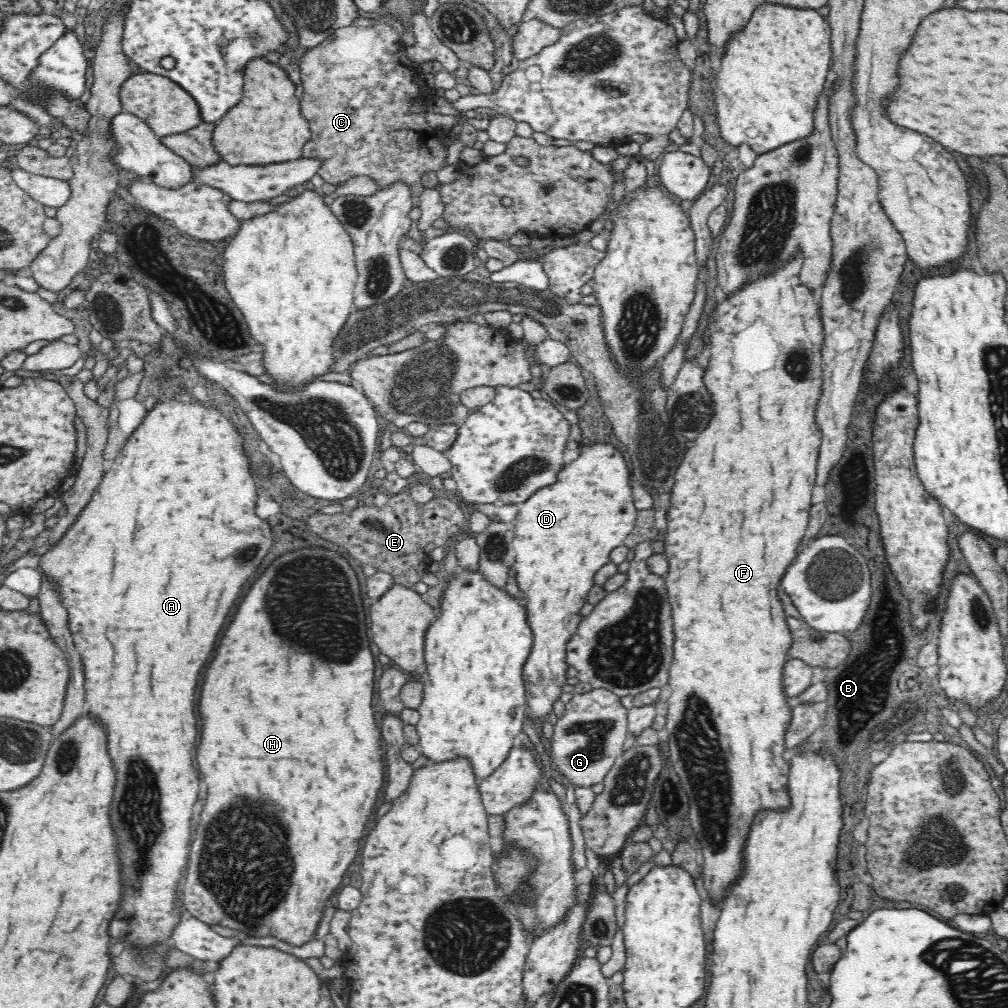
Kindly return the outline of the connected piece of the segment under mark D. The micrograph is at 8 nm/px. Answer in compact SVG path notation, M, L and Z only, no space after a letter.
M594 442L579 444L578 456L570 463L564 464L554 486L544 486L536 490L530 498L520 503L514 520L515 535L513 548L516 551L516 580L522 590L527 612L527 621L533 632L533 645L530 656L523 666L526 685L528 713L534 722L545 722L552 704L560 698L562 686L566 684L566 649L564 644L576 634L576 626L581 615L578 610L586 603L586 596L594 586L594 574L605 564L610 563L609 554L616 546L622 545L626 536L635 528L638 509L634 506L632 487L628 483L631 476L626 460L612 444Z

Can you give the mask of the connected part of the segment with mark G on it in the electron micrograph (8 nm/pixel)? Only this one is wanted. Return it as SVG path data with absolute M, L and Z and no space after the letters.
M592 689L574 694L564 704L564 712L558 717L552 732L552 742L545 755L550 759L551 771L562 775L563 783L575 788L591 788L603 784L618 756L623 754L628 736L628 709L620 703L620 697L610 690Z

